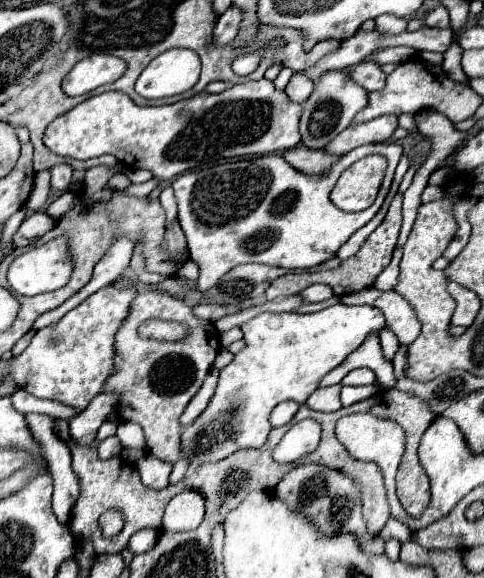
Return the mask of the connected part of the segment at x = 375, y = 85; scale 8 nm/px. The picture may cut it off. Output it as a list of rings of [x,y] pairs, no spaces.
[[[358,63],[352,71],[352,81],[364,87],[366,91],[380,91],[386,83],[386,75],[378,63]]]

